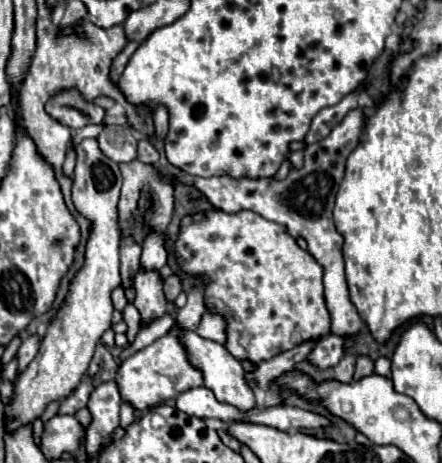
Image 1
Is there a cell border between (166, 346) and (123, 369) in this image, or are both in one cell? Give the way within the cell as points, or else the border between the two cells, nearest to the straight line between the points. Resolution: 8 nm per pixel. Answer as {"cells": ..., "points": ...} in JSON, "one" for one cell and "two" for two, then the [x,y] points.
{"cells":"one","points":[[157,367],[148,369],[138,378]]}

